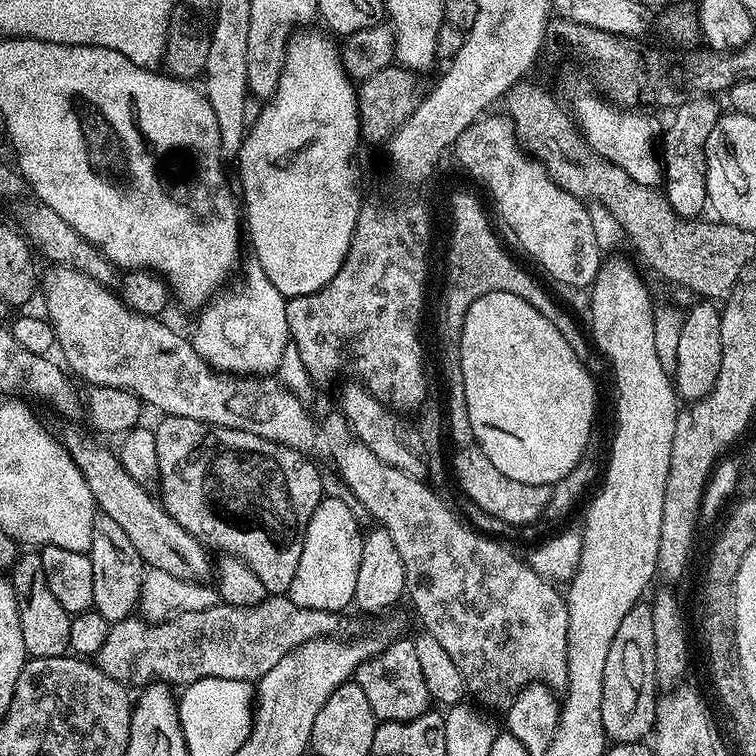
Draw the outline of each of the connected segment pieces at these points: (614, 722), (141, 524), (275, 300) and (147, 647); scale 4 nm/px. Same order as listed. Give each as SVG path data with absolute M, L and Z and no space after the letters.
M641 602L635 604L630 614L626 614L626 618L622 618L622 626L618 626L618 634L614 634L614 642L610 642L610 650L606 653L606 670L602 674L602 726L605 737L612 744L639 744L653 735L658 703L656 679L658 679L658 673L654 662L652 605Z
M72 432L68 437L63 437L62 443L74 458L82 478L86 478L86 486L90 486L90 494L96 499L97 509L110 514L110 518L114 518L114 522L118 522L118 526L122 526L126 538L130 538L134 550L138 550L138 554L144 559L148 568L166 570L166 574L174 574L174 578L197 582L207 581L208 575L210 577L213 575L214 560L208 557L210 555L209 549L192 537L185 528L178 526L178 522L174 522L174 518L164 508L163 503L154 498L152 500L151 496L153 495L149 489L144 488L138 482L134 482L134 478L130 478L130 474L126 474L119 455L113 449L111 452L108 448L99 448L96 444L88 444L87 438L80 432Z
M249 264L241 288L217 295L197 315L201 316L196 320L196 329L190 332L190 339L194 350L217 372L268 378L283 362L284 351L290 348L286 322L288 300L276 289L274 282L266 278L260 264Z
M269 595L254 606L239 608L223 602L206 610L184 612L173 620L163 620L160 624L149 624L140 618L117 620L109 627L100 649L94 653L94 663L110 678L125 686L143 686L154 681L162 681L169 686L187 686L202 678L230 678L231 680L259 681L266 670L284 658L290 650L306 640L327 637L340 620L335 611L324 606L295 604L287 595Z

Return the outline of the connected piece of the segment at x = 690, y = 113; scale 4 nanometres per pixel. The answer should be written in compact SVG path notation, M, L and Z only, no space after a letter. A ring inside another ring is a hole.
M697 95L689 98L675 109L676 117L668 128L668 133L662 136L662 188L666 193L670 206L679 216L696 218L708 204L708 152L710 141L716 131L716 124L719 123L722 109L715 104L712 96Z

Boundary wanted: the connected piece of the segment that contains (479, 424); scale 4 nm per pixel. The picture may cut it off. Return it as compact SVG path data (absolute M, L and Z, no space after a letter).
M505 292L482 294L482 298L474 301L470 310L466 310L462 322L460 365L462 366L462 386L466 394L466 410L470 414L470 426L476 444L482 450L482 454L486 454L486 458L490 458L490 462L494 462L494 466L502 470L502 474L506 474L506 478L514 478L514 482L553 485L562 478L566 478L566 474L574 470L576 463L585 459L587 452L584 451L588 448L588 439L592 436L592 423L596 420L596 384L588 373L589 365L580 360L578 354L574 354L574 350L570 350L570 342L566 342L566 338L558 334L558 326L554 326L550 318L542 318L542 314L538 314L538 310L530 306L530 302L518 298L518 294Z

